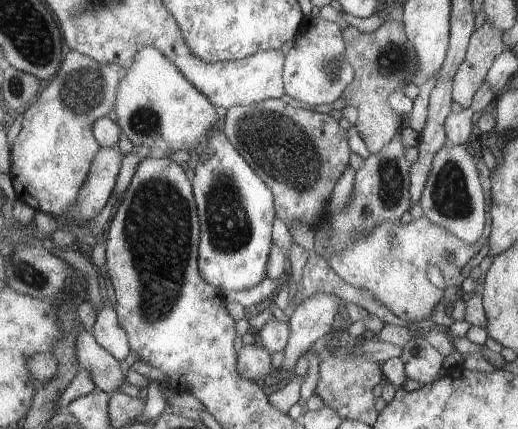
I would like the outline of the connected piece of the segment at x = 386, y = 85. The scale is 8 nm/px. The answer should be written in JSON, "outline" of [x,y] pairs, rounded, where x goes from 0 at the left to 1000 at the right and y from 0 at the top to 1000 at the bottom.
{"outline":[[[743,44],[720,77],[695,75],[683,58],[664,58],[662,91],[668,93],[664,133],[683,159],[683,184],[660,212],[656,226],[668,245],[678,245],[689,256],[685,301],[708,352],[726,359],[763,319],[770,287],[778,291],[774,268],[751,254],[747,221],[755,212],[774,212],[786,193],[805,193],[803,119],[786,91],[780,54],[764,47]]]}

